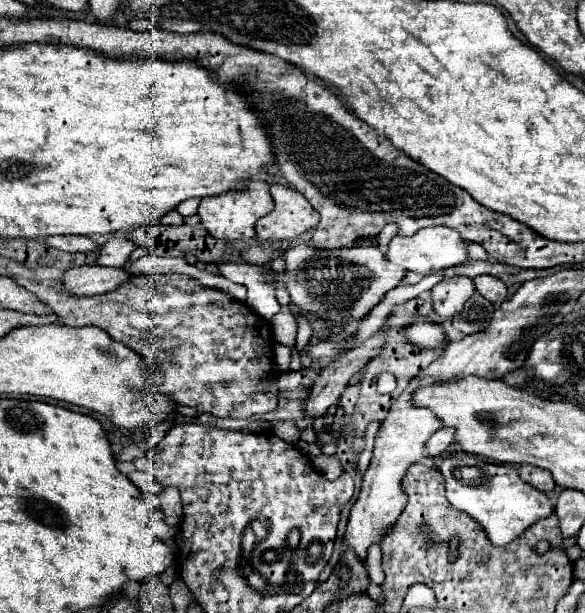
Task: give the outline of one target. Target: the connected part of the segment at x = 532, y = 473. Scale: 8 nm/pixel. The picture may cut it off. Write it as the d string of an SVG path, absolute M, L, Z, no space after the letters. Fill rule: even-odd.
M523 465L523 467L519 469L519 477L521 477L525 483L533 485L535 489L539 489L539 491L543 491L543 493L547 493L547 491L551 491L551 489L555 487L555 481L553 481L551 473L543 471L543 469L539 469L539 467Z

